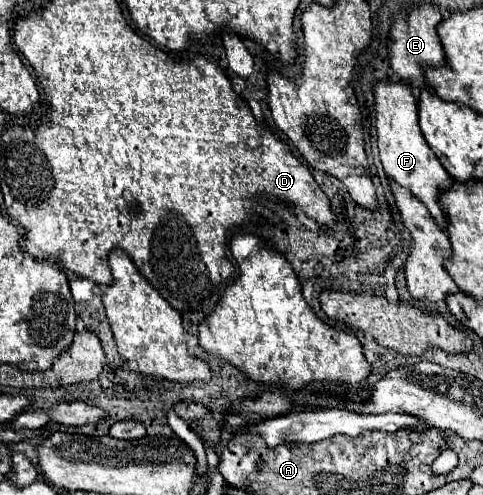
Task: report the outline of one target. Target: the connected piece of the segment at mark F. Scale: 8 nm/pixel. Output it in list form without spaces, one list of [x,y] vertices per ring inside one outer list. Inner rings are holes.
[[[381,80],[373,88],[375,96],[375,128],[379,136],[379,154],[385,168],[385,174],[391,176],[399,186],[411,190],[431,212],[435,222],[445,228],[445,216],[437,204],[437,198],[441,190],[445,190],[451,184],[451,178],[447,170],[441,166],[439,158],[429,150],[429,144],[425,142],[419,118],[417,118],[417,98],[413,94],[411,86],[405,86],[405,82],[397,80]]]

